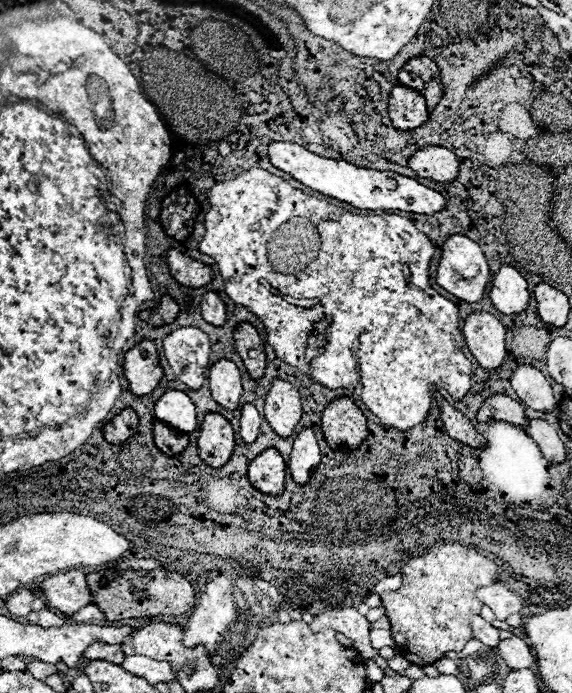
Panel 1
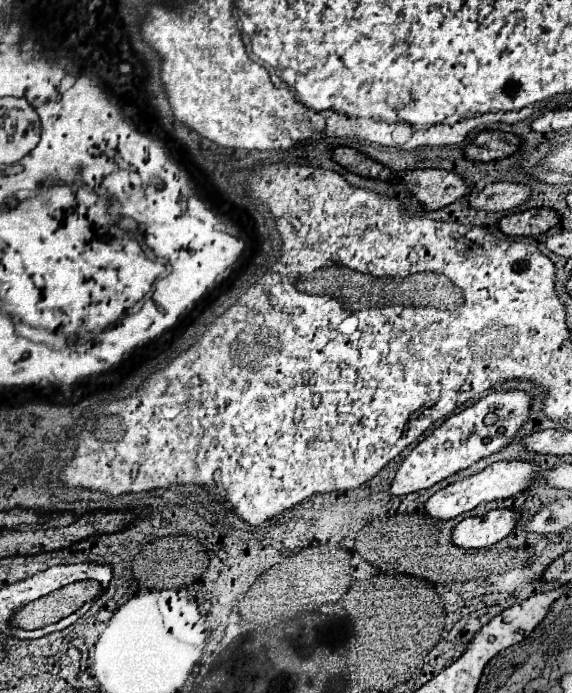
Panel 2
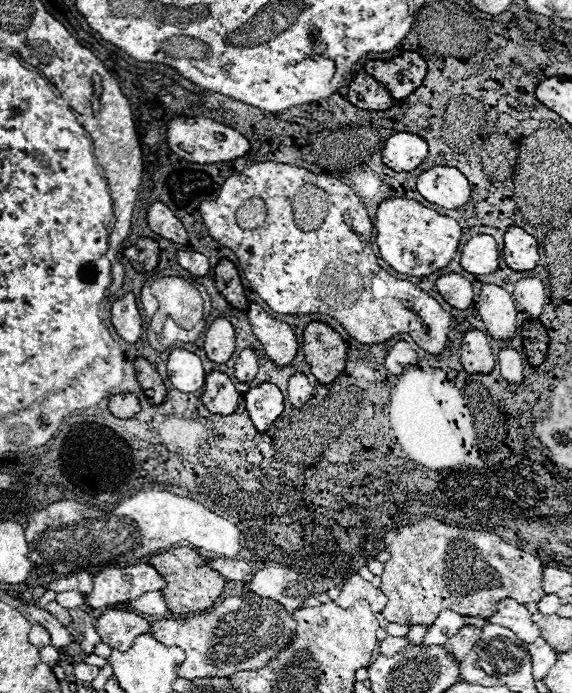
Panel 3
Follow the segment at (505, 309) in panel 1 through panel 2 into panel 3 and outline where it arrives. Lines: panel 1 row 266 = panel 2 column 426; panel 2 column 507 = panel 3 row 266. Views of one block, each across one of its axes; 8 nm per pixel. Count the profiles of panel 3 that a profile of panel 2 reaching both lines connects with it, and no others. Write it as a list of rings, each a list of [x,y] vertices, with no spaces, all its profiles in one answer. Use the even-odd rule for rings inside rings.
[[[478,234],[462,248],[460,264],[466,272],[484,276],[484,274],[492,274],[498,268],[498,258],[500,258],[500,250],[496,240],[488,234]]]

